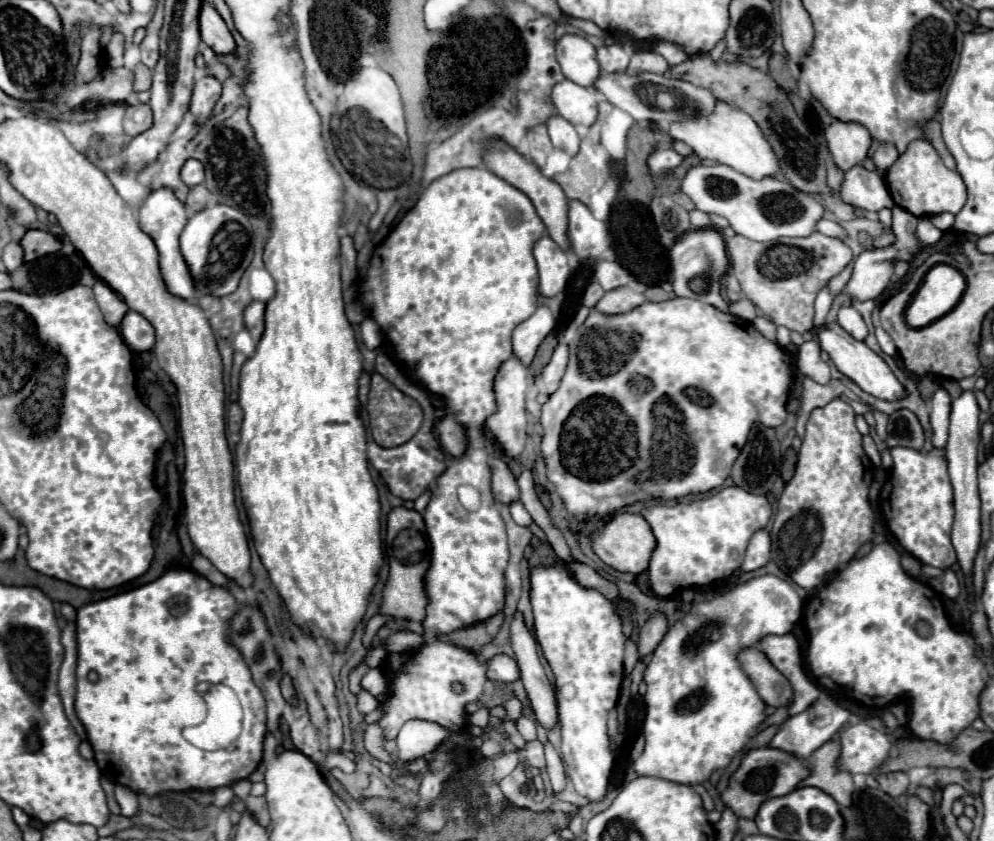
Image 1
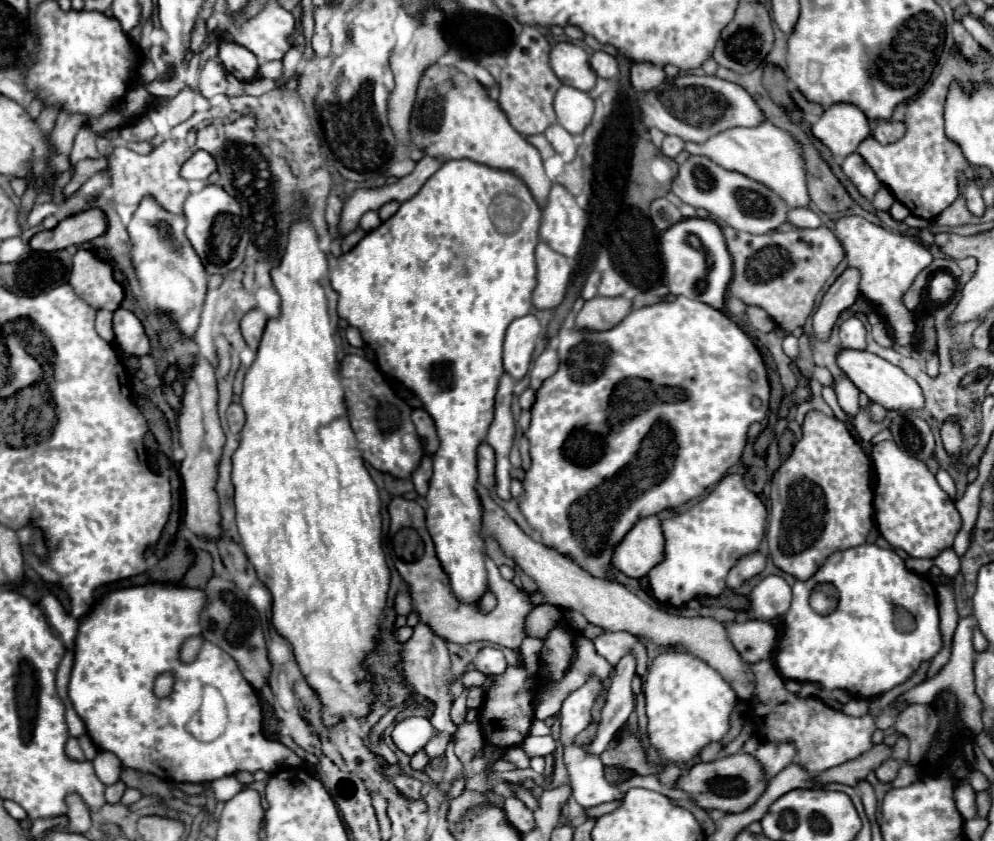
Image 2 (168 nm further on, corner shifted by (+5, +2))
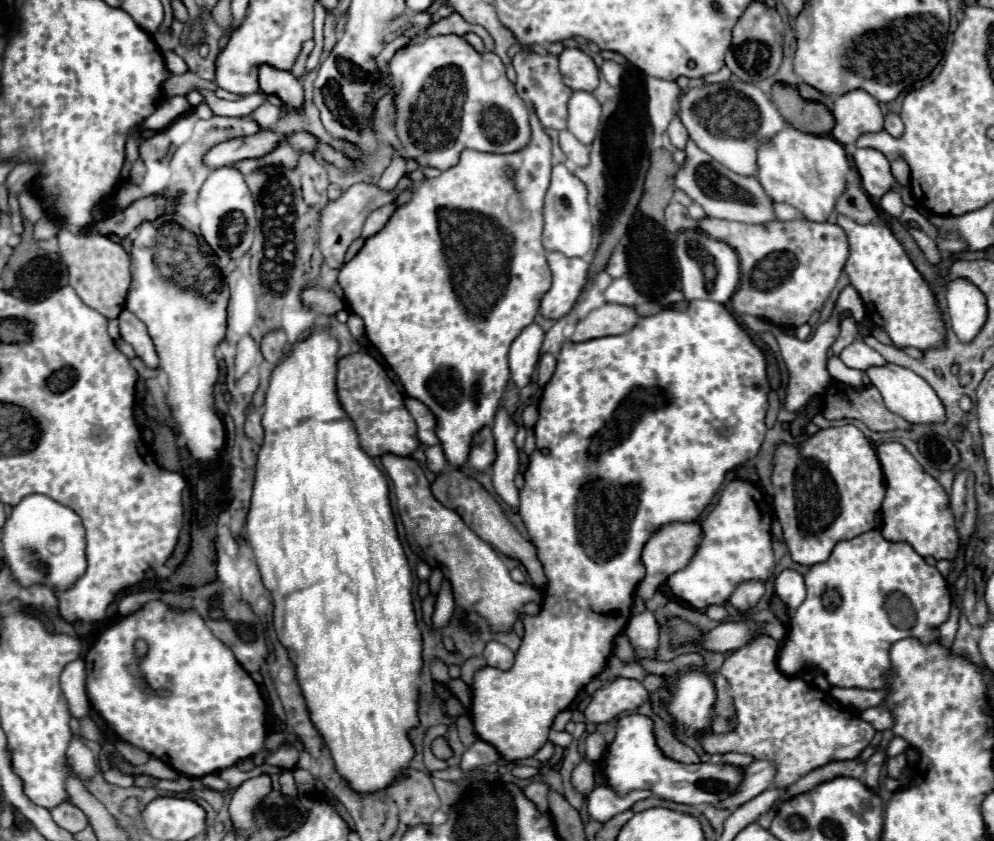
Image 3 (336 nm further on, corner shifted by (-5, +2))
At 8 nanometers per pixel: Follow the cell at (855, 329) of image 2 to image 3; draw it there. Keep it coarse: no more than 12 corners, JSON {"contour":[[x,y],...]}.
{"contour":[[856,340],[840,358],[846,366],[868,370],[884,366],[876,350]]}

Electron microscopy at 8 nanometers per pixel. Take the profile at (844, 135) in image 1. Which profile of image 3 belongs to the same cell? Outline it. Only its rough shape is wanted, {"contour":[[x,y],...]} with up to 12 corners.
{"contour":[[864,90],[838,96],[832,136],[854,144],[880,132],[884,114]]}

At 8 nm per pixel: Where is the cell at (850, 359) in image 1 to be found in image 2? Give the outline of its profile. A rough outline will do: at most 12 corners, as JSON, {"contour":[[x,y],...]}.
{"contour":[[842,348],[836,364],[886,410],[924,406],[904,370],[868,350]]}

